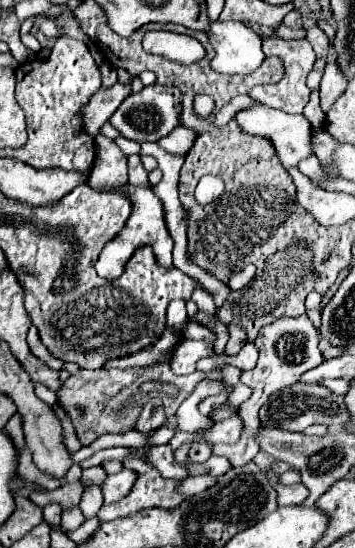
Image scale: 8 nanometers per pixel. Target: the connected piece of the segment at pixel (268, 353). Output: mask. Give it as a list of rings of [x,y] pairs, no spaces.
[[[307,314],[297,316],[297,318],[283,316],[283,318],[277,318],[271,324],[263,326],[261,334],[255,338],[255,346],[259,348],[259,362],[253,370],[241,374],[241,382],[253,390],[249,400],[245,400],[239,406],[241,410],[237,412],[243,422],[241,440],[237,444],[213,444],[213,455],[227,456],[231,466],[235,466],[235,468],[245,466],[259,452],[259,442],[255,440],[255,436],[261,430],[261,422],[259,422],[257,414],[259,414],[259,408],[265,402],[265,398],[269,398],[269,394],[273,394],[275,390],[279,390],[283,386],[291,386],[293,382],[297,382],[301,378],[301,374],[305,374],[307,370],[311,370],[323,362],[317,330],[311,324],[311,320],[307,318]]]

